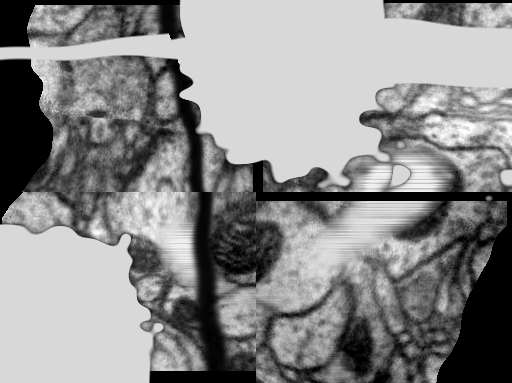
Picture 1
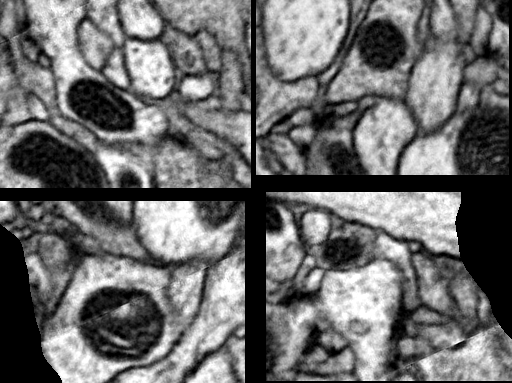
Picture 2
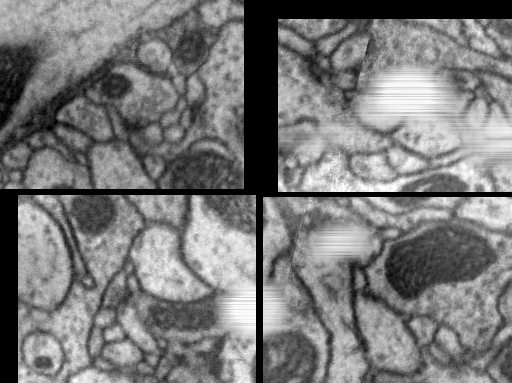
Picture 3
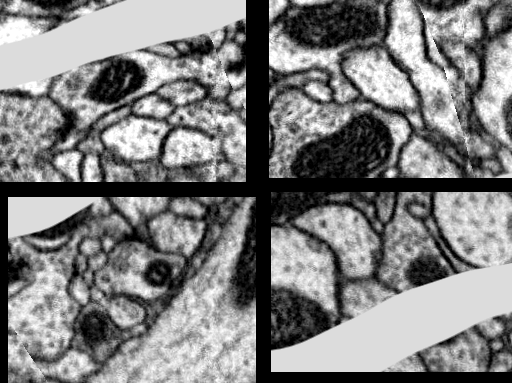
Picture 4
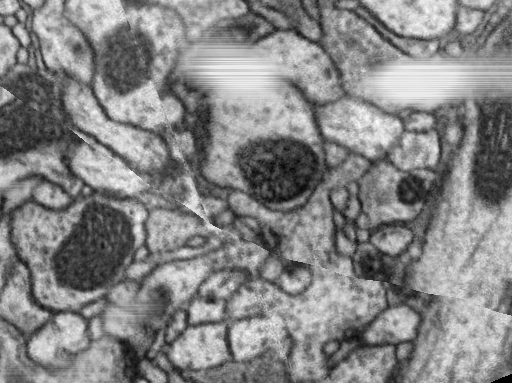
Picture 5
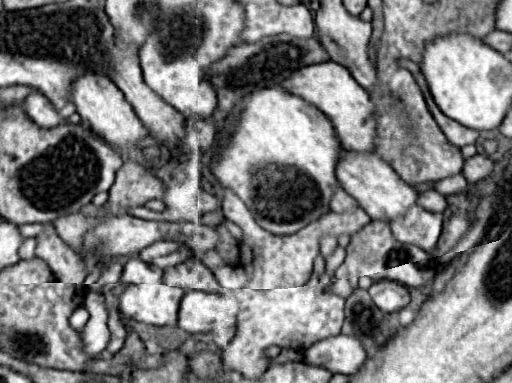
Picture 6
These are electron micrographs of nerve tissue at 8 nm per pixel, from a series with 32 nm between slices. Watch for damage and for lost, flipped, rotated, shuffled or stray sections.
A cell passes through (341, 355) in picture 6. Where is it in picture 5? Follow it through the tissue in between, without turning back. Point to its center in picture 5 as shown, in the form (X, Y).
(398, 325)

